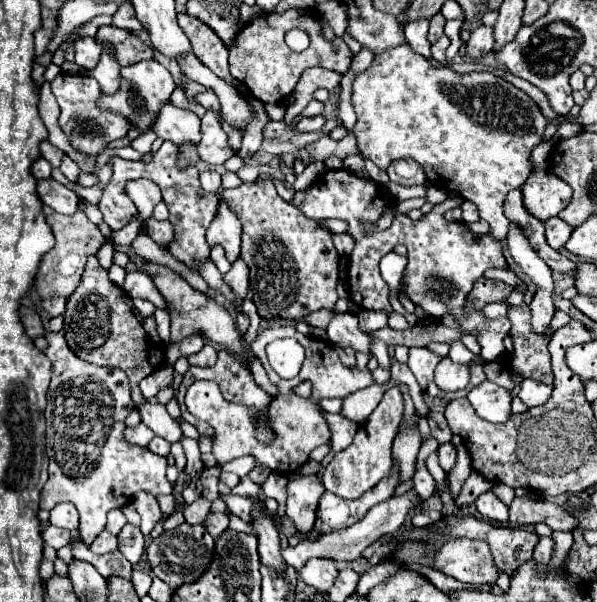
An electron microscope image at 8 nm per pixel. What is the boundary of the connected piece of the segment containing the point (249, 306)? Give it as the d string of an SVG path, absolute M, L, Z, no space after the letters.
M251 298L244 299L242 305L242 312L245 313L250 319L250 327L251 325L255 325L255 327L259 327L261 322L261 317L258 314L257 307L253 303Z

